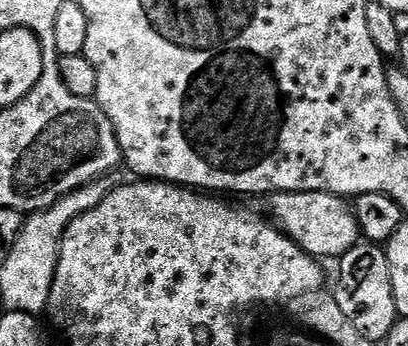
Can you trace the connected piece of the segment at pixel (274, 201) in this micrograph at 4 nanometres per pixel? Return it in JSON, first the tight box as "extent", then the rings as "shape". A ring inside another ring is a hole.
{"extent":[268,191,359,261],"shape":[[[279,191],[268,203],[277,230],[282,231],[300,251],[306,251],[318,261],[340,260],[359,242],[354,208],[342,196],[328,195],[326,191]]]}

